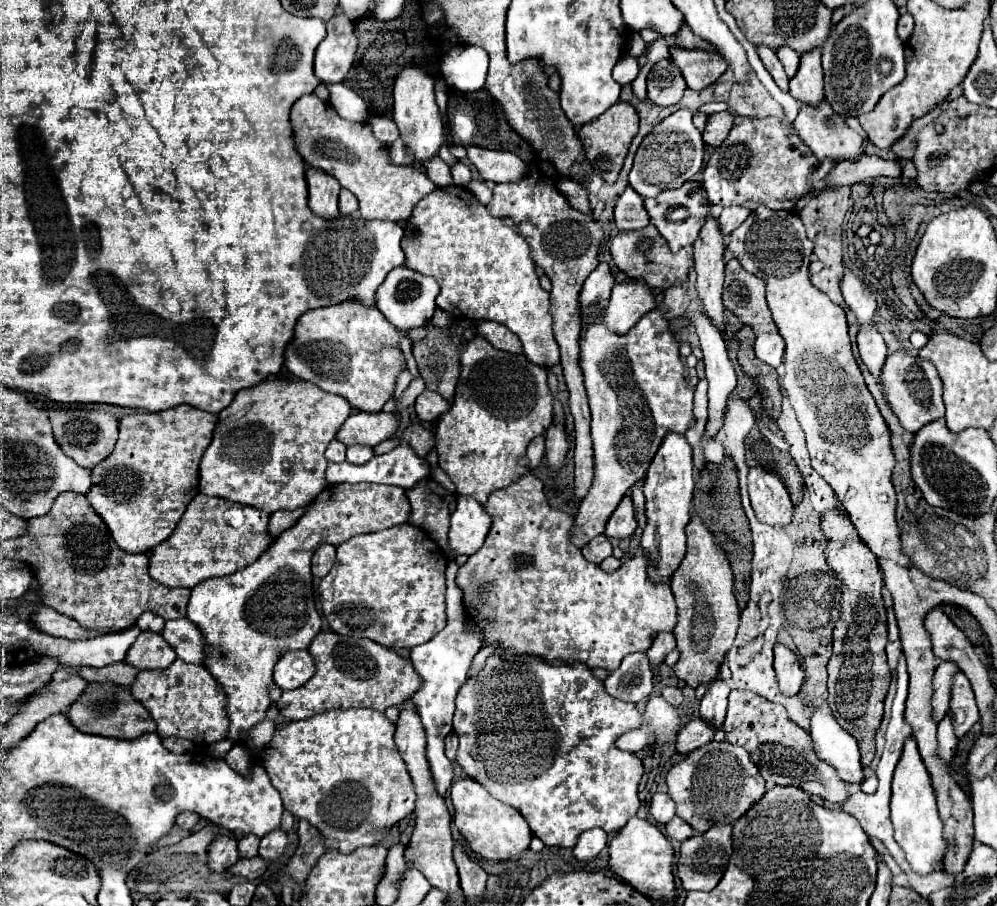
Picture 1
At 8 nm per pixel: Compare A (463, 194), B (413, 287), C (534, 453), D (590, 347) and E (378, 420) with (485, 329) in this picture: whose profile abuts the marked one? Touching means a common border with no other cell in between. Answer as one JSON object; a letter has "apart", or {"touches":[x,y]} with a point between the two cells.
{"A":{"touches":[508,329]},"B":"apart","C":"apart","D":"apart","E":"apart"}

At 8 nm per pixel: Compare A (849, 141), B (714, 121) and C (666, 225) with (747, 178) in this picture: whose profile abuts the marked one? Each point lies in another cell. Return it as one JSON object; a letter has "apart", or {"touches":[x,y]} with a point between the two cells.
{"A":{"touches":[809,147]},"B":{"touches":[725,137]},"C":{"touches":[706,195]}}

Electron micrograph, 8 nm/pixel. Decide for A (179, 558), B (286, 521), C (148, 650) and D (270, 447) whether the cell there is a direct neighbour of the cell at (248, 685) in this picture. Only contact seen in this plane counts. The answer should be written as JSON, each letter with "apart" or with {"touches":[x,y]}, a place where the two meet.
{"A":{"touches":[237,569]},"B":{"touches":[291,525]},"C":"apart","D":{"touches":[316,496]}}

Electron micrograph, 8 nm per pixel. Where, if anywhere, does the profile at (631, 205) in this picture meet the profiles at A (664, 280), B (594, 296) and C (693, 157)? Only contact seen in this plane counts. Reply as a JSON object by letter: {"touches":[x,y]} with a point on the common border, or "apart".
{"A":{"touches":[635,229]},"B":"apart","C":{"touches":[636,191]}}

